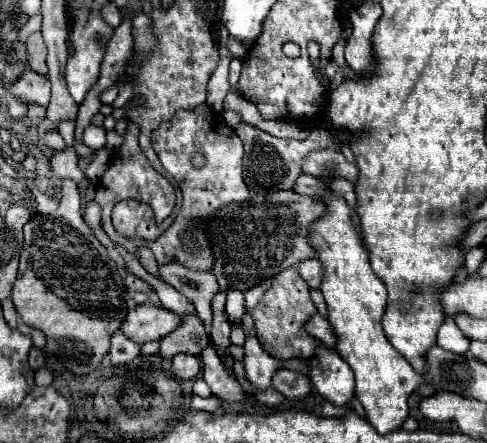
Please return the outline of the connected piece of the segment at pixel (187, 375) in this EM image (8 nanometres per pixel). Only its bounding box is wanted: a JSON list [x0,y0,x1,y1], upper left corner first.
[173,353,201,379]

